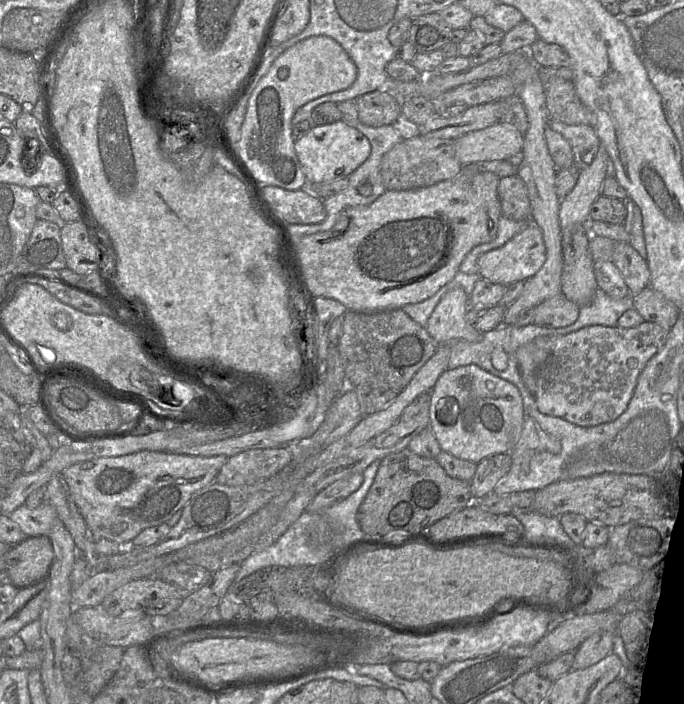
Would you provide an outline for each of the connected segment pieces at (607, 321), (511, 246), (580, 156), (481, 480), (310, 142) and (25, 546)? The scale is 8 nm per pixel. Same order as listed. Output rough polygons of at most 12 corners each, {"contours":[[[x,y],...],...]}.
{"contours":[[[598,288],[567,327],[549,328],[548,337],[591,325],[617,326],[632,307],[632,295],[614,300]],[[530,223],[482,254],[478,273],[510,285],[546,261],[541,229]],[[549,120],[547,127],[569,142],[577,171],[600,145],[593,126]],[[510,453],[477,463],[470,481],[473,500],[491,493],[512,465]],[[342,119],[295,140],[308,184],[347,178],[370,155]],[[32,536],[6,553],[16,587],[40,578],[55,560],[49,536]]]}

